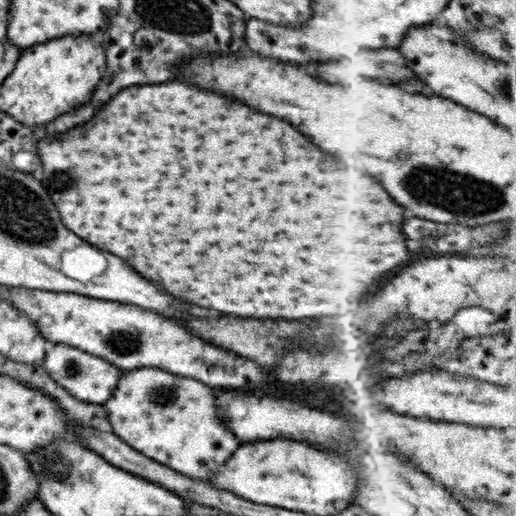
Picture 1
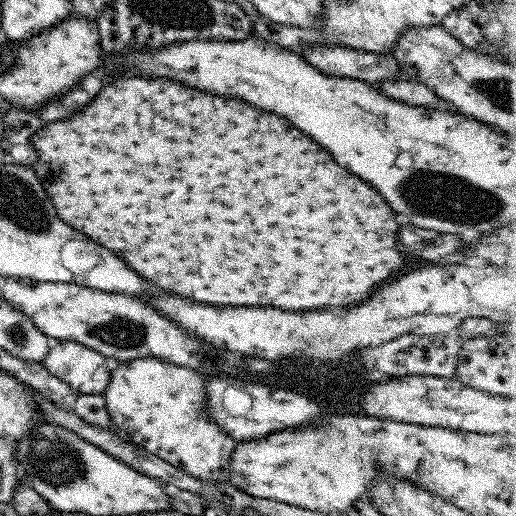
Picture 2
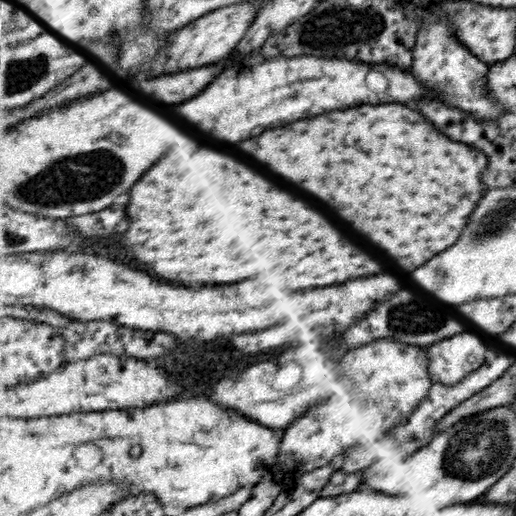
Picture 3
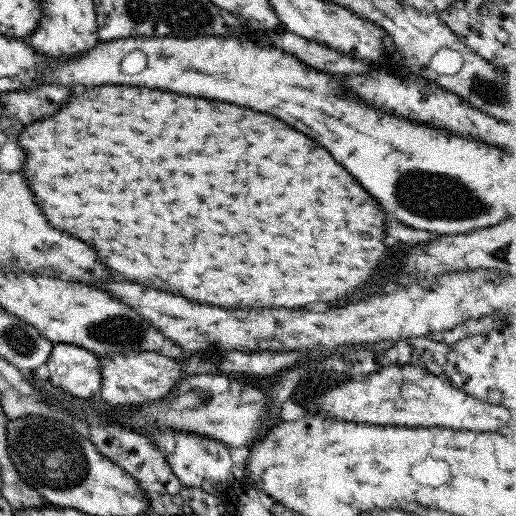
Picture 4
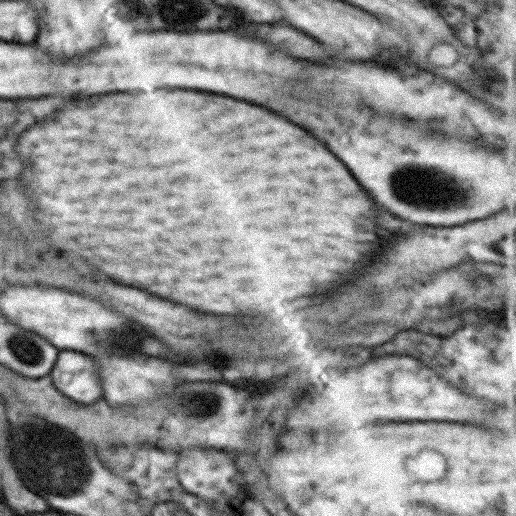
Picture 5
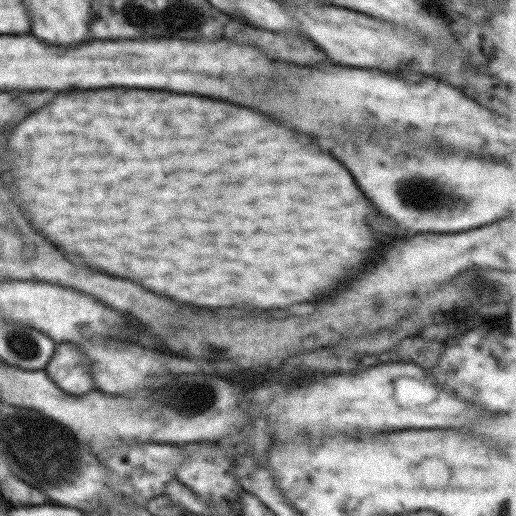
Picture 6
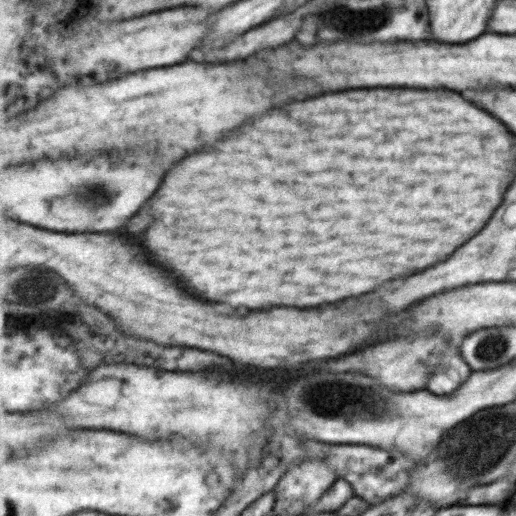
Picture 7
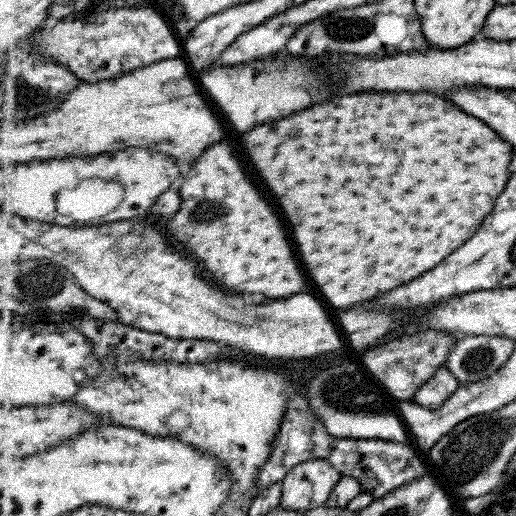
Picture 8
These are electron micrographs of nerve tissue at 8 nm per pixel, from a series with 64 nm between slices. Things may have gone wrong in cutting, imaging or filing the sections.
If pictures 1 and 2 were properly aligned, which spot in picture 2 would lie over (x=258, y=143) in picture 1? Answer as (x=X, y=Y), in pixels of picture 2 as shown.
(x=257, y=135)

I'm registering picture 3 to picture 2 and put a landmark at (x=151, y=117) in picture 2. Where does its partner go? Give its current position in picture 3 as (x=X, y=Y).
(x=360, y=139)

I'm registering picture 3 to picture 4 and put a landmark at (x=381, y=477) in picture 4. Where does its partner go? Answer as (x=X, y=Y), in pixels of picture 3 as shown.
(x=132, y=465)

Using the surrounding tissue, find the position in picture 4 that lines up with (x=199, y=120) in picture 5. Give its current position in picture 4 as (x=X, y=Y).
(x=205, y=126)

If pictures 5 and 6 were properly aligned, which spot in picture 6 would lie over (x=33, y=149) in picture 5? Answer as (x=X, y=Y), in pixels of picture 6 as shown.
(x=29, y=142)

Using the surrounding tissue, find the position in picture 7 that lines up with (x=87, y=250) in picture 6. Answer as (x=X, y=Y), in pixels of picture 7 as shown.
(x=428, y=250)

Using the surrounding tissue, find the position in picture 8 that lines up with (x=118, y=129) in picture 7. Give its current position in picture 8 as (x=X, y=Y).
(x=134, y=118)

